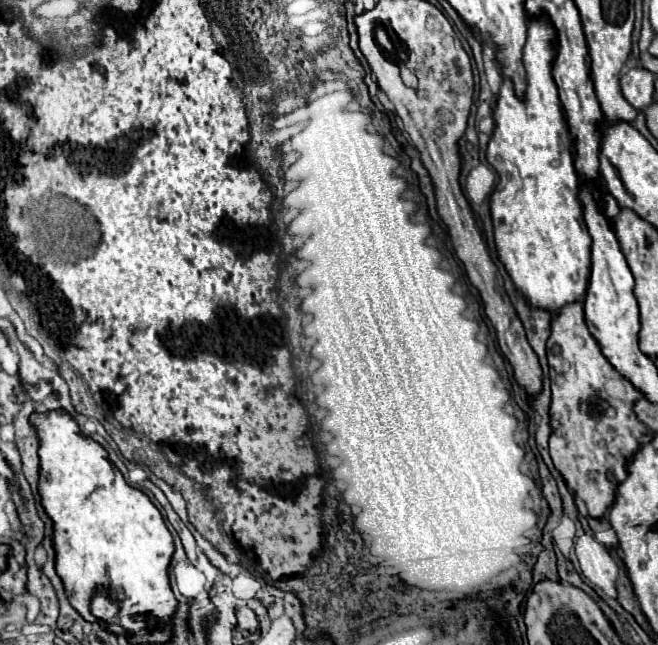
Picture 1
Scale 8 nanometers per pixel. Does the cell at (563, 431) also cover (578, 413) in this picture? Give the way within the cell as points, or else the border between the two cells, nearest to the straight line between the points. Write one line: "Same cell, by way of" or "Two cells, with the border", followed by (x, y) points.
Same cell, by way of (573, 425)

